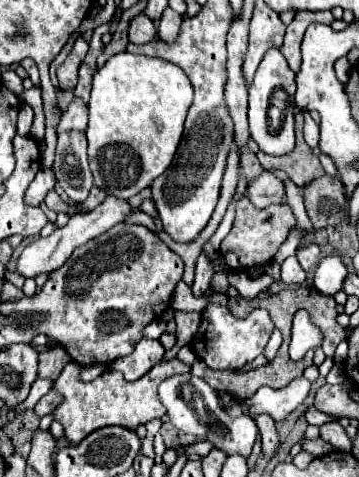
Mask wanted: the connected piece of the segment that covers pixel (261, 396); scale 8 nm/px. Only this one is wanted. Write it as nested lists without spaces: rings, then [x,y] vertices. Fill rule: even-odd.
[[[305,377],[293,379],[287,387],[283,389],[271,389],[271,387],[261,387],[251,399],[243,401],[241,407],[245,413],[251,417],[255,413],[269,413],[275,421],[285,419],[293,409],[297,409],[303,399],[309,395],[311,383]]]

